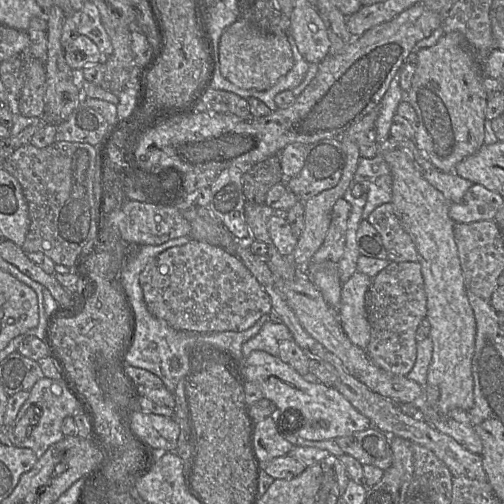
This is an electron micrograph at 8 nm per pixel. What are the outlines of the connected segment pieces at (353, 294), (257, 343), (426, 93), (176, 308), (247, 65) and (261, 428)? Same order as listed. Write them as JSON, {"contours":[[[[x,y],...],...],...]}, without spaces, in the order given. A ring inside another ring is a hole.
{"contours":[[[[355,272],[343,285],[341,300],[337,310],[341,327],[350,341],[361,349],[366,349],[371,327],[365,309],[365,295],[371,278]]],[[[266,321],[260,331],[242,345],[244,357],[248,357],[252,351],[265,351],[274,357],[278,357],[278,344],[281,340],[292,340],[293,337],[287,326],[281,323]]],[[[459,32],[444,33],[433,46],[417,53],[416,71],[405,99],[417,114],[414,141],[441,172],[453,173],[457,163],[476,153],[484,144],[488,100],[482,86],[484,77],[482,65]]],[[[190,240],[187,244],[171,247],[145,266],[139,276],[143,298],[148,311],[170,327],[199,333],[235,331],[252,327],[264,314],[272,312],[271,299],[241,260],[222,247]]],[[[244,18],[228,26],[219,41],[219,68],[224,78],[242,89],[265,91],[273,87],[294,65],[287,33],[262,31]]],[[[272,416],[256,422],[254,449],[262,465],[274,458],[287,455],[293,447],[294,445],[288,442],[279,432]]]]}

